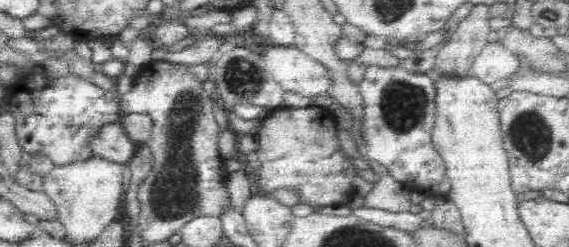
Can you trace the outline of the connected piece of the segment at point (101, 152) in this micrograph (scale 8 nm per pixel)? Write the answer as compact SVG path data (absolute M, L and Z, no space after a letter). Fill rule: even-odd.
M120 123L106 126L93 144L93 152L111 163L128 165L135 155L135 145L131 142Z

